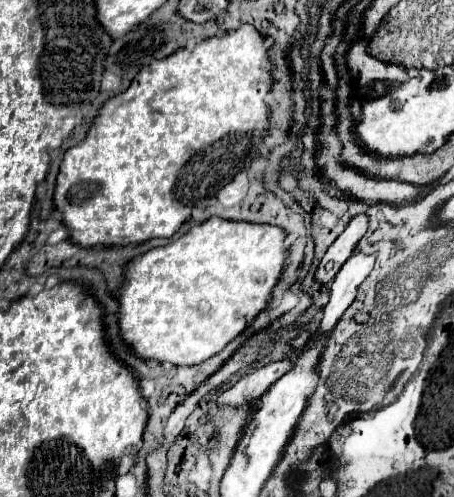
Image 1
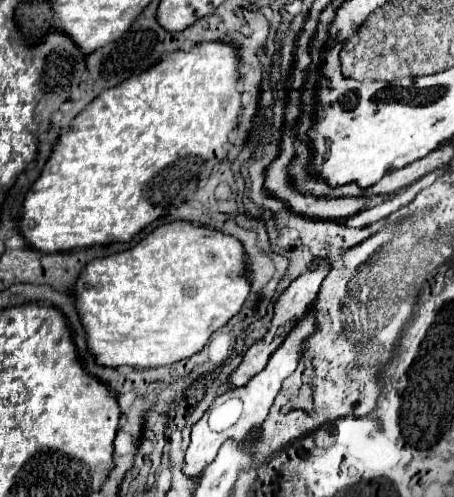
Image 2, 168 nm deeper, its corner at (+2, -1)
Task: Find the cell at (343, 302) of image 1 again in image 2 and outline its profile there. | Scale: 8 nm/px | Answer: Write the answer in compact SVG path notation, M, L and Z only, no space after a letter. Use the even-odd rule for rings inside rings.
M311 311L297 323L297 327L291 329L291 333L283 341L283 345L271 355L269 363L265 365L265 369L261 373L257 373L245 387L225 391L223 395L217 395L213 399L211 407L191 429L191 443L185 451L185 465L183 465L185 477L199 477L201 471L205 469L205 465L209 465L215 459L219 447L227 439L245 439L251 429L255 429L257 425L263 423L263 419L269 413L269 407L273 405L273 399L277 397L277 393L281 389L283 379L295 371L299 355L305 351L303 349L305 341L313 335L313 331L315 331L315 321L313 321L313 311Z

